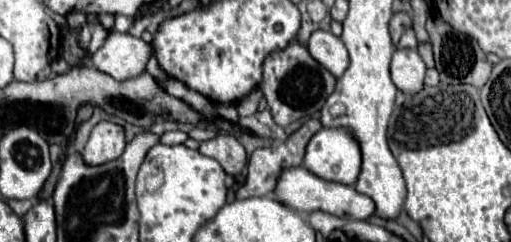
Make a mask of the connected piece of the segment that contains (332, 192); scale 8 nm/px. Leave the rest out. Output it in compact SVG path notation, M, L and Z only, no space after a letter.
M295 167L295 169L283 171L275 193L277 193L277 199L283 201L287 207L303 211L303 213L319 209L319 211L327 211L337 217L347 217L347 219L357 219L357 221L365 221L375 215L375 203L371 197L359 193L353 185L325 181L325 179L313 175L311 171L307 171L305 167Z

